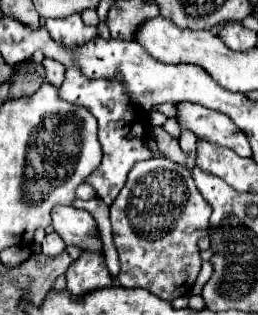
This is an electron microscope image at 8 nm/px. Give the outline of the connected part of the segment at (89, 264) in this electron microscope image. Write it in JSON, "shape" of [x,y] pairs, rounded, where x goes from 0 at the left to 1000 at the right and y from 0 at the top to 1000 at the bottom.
{"shape":[[[318,800],[318,813],[256,857],[256,914],[287,940],[326,940],[434,902],[442,895],[411,851],[403,813],[380,813],[364,800]]]}

